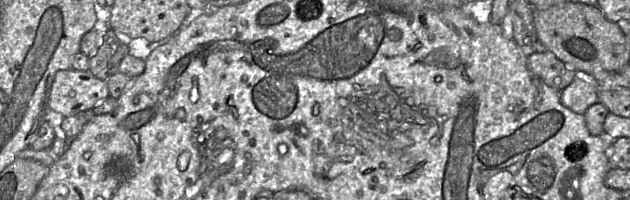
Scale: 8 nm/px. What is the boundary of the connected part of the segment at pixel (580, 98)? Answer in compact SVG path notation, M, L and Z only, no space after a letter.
M577 74L570 85L561 91L561 103L578 114L598 102L598 87L589 76Z

